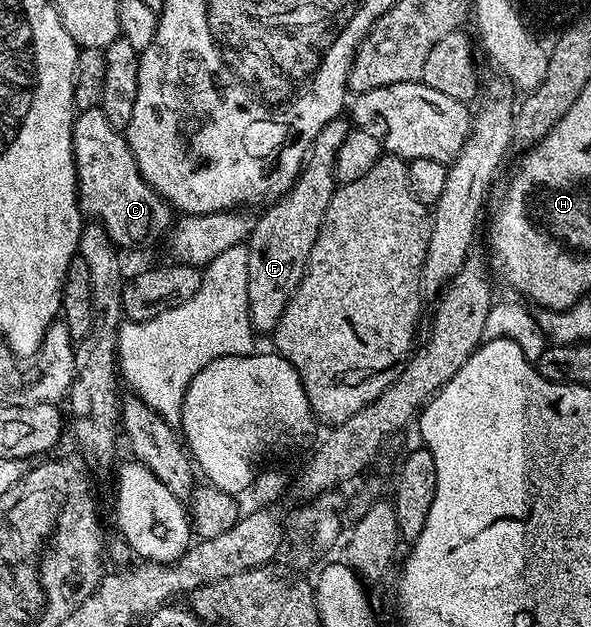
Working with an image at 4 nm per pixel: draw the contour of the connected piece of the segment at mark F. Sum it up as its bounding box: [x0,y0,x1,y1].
[247,118,350,333]

